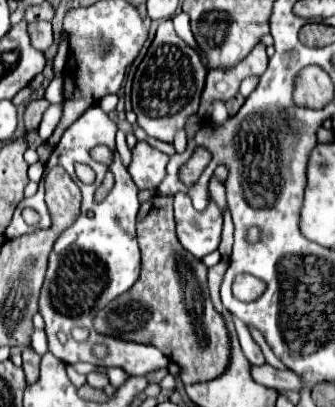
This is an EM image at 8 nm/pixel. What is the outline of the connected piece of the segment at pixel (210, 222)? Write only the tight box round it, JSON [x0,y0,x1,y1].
[175,193,223,259]

